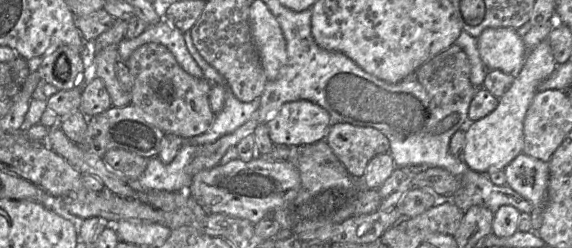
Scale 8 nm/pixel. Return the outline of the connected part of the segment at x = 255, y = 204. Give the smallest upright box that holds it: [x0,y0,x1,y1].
[187,157,301,225]

